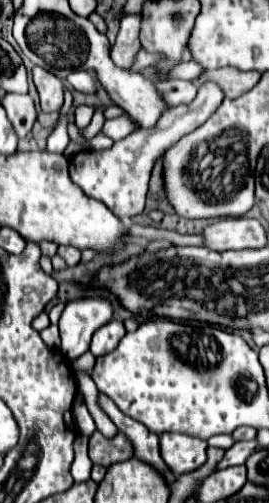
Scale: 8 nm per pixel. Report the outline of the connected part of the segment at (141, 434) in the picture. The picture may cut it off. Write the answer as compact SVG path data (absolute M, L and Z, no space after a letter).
M99 395L99 403L105 409L105 413L113 419L113 423L117 425L119 431L123 431L129 441L135 447L135 457L151 463L153 467L159 467L161 473L165 475L165 479L169 483L175 481L175 475L169 473L169 469L165 467L161 455L159 455L159 437L155 433L151 433L143 423L129 419L127 415L123 415L123 411L119 411L119 407L115 407L115 403L111 403L111 399L107 399L107 395Z

